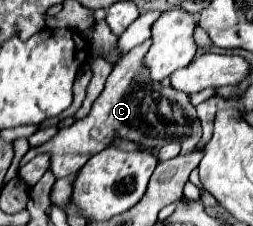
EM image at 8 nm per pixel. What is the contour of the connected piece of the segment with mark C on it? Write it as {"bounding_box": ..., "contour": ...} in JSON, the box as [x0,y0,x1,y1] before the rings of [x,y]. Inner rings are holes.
{"bounding_box":[19,42,201,178],"contour":[[[143,42],[129,50],[121,62],[113,68],[113,72],[107,78],[107,84],[99,98],[93,102],[91,112],[73,122],[69,128],[59,128],[59,132],[45,144],[37,148],[29,148],[29,152],[23,156],[19,168],[33,160],[37,154],[47,152],[53,162],[53,174],[55,178],[63,178],[69,174],[75,174],[89,156],[105,150],[113,136],[119,134],[127,140],[139,142],[143,146],[165,146],[169,142],[181,142],[183,154],[195,152],[197,144],[201,140],[201,122],[197,120],[195,106],[191,104],[191,98],[185,94],[163,94],[163,86],[159,82],[151,82],[147,72],[143,70],[143,56],[149,50],[149,44]]]}

